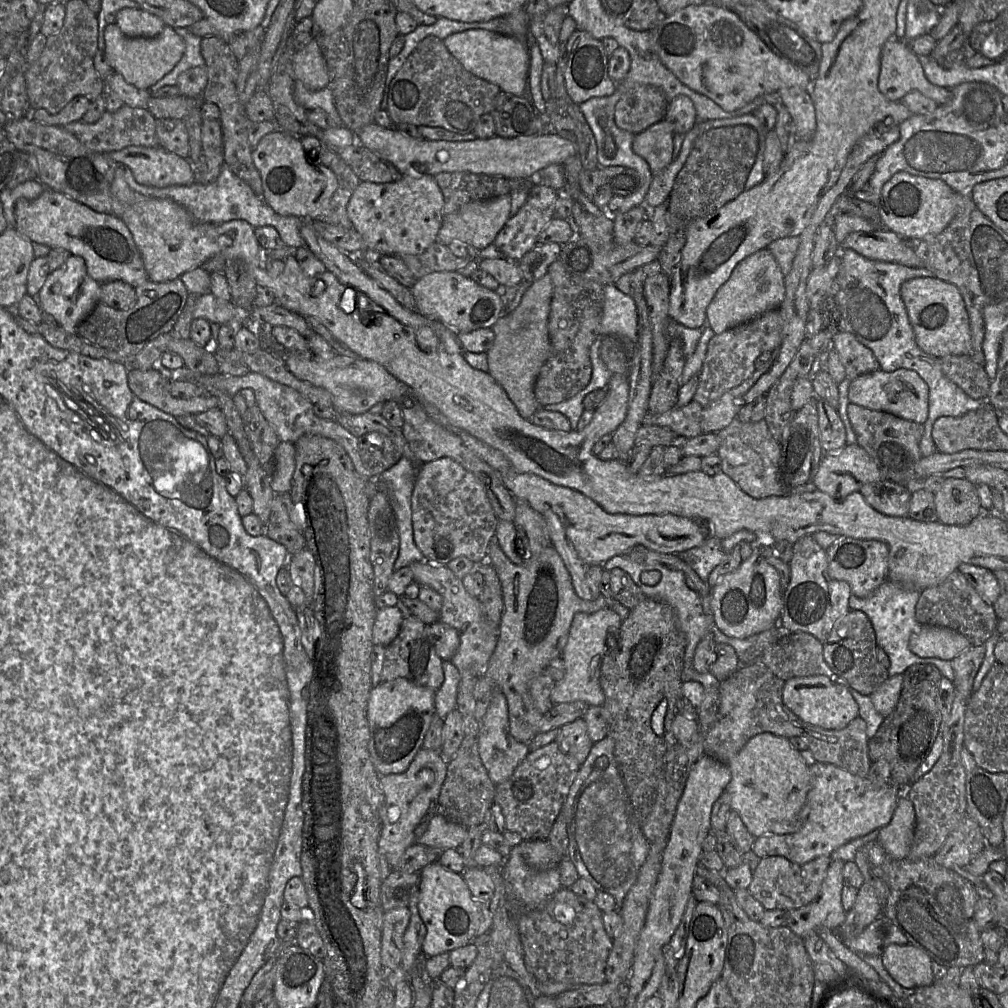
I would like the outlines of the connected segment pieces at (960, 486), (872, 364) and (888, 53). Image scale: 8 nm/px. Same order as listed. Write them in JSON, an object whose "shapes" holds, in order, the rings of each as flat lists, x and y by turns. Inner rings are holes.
{"shapes":[[[966,478,944,479,934,498,938,521,945,525,968,525,982,512,976,485]],[[839,330,832,337,831,347,836,350,845,369,846,378,851,381,863,374,880,369,873,352,851,333]],[[896,37,888,39,882,47,878,88,885,97,892,101,902,101,907,93,914,90,934,100,938,105,949,102,952,96,951,89,934,85,927,79,920,57,904,40]]]}

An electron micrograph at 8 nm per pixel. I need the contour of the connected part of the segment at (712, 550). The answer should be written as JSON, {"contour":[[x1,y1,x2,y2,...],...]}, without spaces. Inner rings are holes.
{"contour":[[708,537,701,546,677,555,690,565,703,582,707,583,709,575,722,561,725,554,721,546,721,540,715,537]]}

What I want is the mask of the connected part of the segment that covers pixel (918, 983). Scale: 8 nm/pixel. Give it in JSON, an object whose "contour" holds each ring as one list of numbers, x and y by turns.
{"contour":[[910,943,888,945,881,958,892,978,905,988,928,986,934,982,932,959]]}

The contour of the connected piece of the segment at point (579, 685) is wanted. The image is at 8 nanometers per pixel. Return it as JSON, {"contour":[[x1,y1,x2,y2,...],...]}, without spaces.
{"contour":[[604,608,594,613,575,614,561,654,565,665,565,675,561,681,555,683,550,694,553,705,574,701,583,701,589,706,604,704,605,696,599,682,602,656,609,649,608,640,616,639,622,621,611,608]]}

